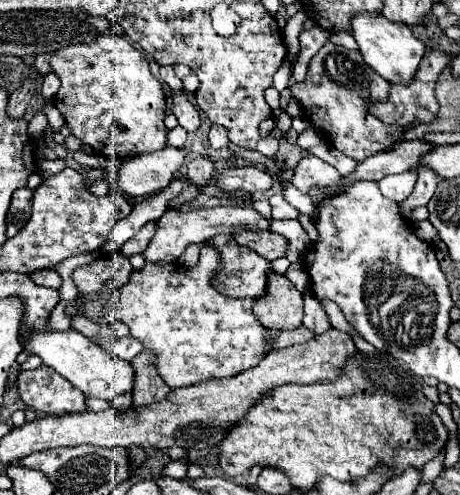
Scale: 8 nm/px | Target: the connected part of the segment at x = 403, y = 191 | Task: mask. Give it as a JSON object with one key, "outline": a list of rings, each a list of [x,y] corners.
{"outline":[[[405,171],[405,173],[399,173],[399,175],[383,177],[379,181],[379,189],[387,199],[391,199],[395,203],[401,203],[403,199],[407,199],[411,195],[415,181],[417,181],[417,173],[415,171]]]}

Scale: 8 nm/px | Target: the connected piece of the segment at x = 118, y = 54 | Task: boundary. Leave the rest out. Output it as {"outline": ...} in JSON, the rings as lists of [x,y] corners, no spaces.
{"outline":[[[101,35],[101,37],[95,37],[95,41],[91,43],[81,43],[81,45],[69,45],[65,49],[59,49],[53,57],[51,57],[51,67],[53,67],[53,73],[61,79],[61,89],[57,91],[55,95],[55,107],[63,113],[65,117],[65,111],[67,111],[67,117],[65,117],[65,123],[67,127],[71,129],[71,133],[81,139],[85,145],[89,145],[97,155],[111,155],[111,157],[127,157],[127,155],[139,155],[139,153],[151,153],[151,151],[157,151],[157,149],[163,149],[165,147],[165,141],[167,141],[167,127],[163,123],[165,119],[165,93],[163,93],[163,87],[161,83],[151,75],[149,71],[149,63],[147,59],[143,57],[143,53],[139,53],[127,39],[119,37],[119,35]]]}

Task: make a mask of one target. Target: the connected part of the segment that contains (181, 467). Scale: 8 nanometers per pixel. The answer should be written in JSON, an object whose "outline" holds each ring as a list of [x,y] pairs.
{"outline":[[[169,461],[167,467],[163,469],[163,475],[171,475],[171,477],[177,477],[177,479],[183,479],[185,473],[187,473],[187,467],[189,467],[187,461]]]}

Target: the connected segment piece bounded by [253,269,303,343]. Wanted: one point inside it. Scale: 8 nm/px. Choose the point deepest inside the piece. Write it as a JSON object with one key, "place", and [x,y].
{"place":[282,307]}

